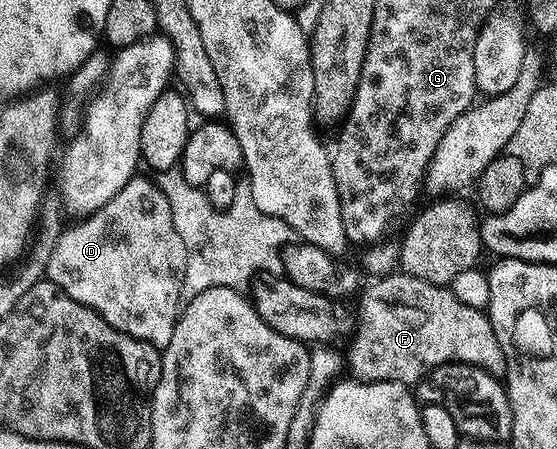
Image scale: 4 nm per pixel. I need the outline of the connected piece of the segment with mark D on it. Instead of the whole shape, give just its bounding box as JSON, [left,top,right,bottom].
[46,175,189,351]

